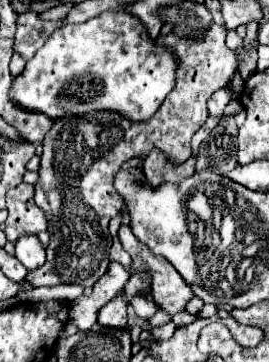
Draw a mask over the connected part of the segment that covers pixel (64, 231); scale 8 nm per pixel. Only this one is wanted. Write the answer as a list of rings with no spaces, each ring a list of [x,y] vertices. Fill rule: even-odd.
[[[213,23],[201,37],[179,37],[175,33],[157,37],[159,45],[169,45],[179,55],[181,65],[175,89],[149,121],[131,123],[121,115],[95,111],[53,123],[43,139],[39,181],[35,185],[35,203],[47,217],[51,243],[45,265],[27,273],[27,281],[33,287],[59,283],[91,287],[105,273],[111,249],[109,221],[125,203],[115,191],[115,175],[125,161],[133,157],[145,159],[151,149],[161,149],[173,165],[191,157],[191,137],[209,117],[207,99],[213,91],[229,85],[237,71],[235,51],[225,45],[225,33],[223,25]],[[93,211],[99,225],[93,225]]]

